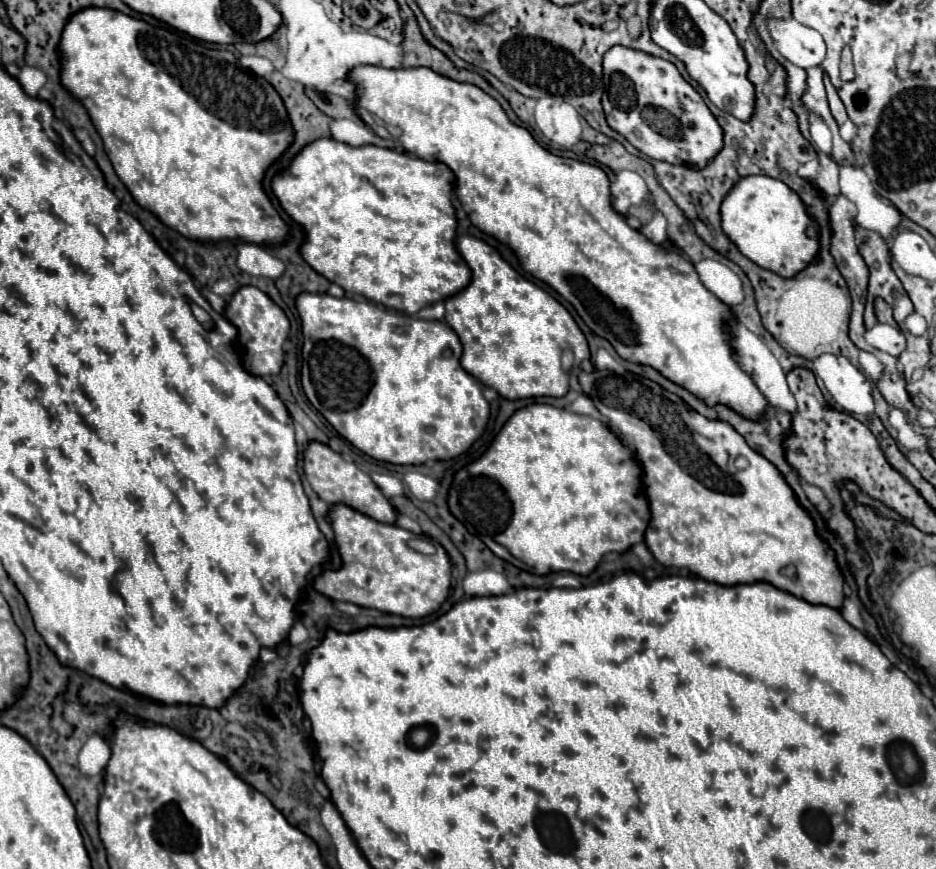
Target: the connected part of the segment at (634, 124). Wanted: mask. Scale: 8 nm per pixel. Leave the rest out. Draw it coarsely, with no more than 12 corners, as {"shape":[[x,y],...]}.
{"shape":[[615,46],[605,116],[653,160],[705,168],[723,128],[675,64]]}

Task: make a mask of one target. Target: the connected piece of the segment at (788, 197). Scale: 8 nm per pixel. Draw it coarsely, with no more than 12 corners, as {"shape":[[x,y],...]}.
{"shape":[[747,176],[723,200],[723,232],[793,278],[819,256],[813,218],[781,180]]}

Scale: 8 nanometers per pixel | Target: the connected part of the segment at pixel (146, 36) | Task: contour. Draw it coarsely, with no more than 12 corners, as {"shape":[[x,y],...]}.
{"shape":[[109,8],[63,86],[133,198],[199,242],[279,246],[293,144],[233,52]]}

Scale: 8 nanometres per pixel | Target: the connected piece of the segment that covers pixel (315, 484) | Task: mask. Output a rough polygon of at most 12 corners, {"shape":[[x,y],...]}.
{"shape":[[309,444],[303,470],[327,504],[395,524],[397,512],[355,462]]}

